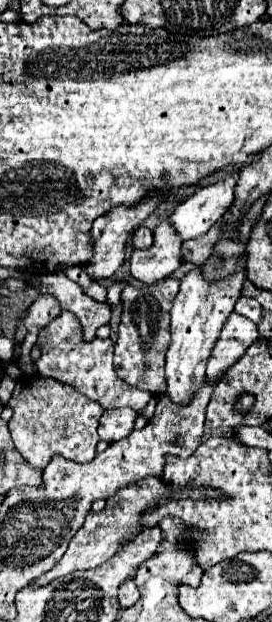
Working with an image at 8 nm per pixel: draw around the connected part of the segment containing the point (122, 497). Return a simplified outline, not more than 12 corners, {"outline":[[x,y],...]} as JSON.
{"outline":[[142,478],[90,512],[62,560],[36,578],[104,564],[140,532],[142,512],[160,496],[220,498],[212,488],[184,492]]}

